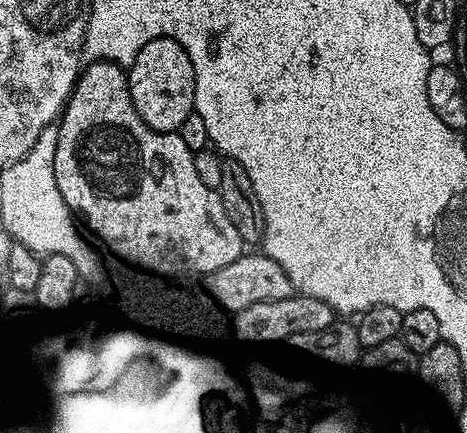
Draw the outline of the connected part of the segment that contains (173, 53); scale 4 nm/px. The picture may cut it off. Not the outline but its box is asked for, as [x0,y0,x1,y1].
[128,37,198,133]

